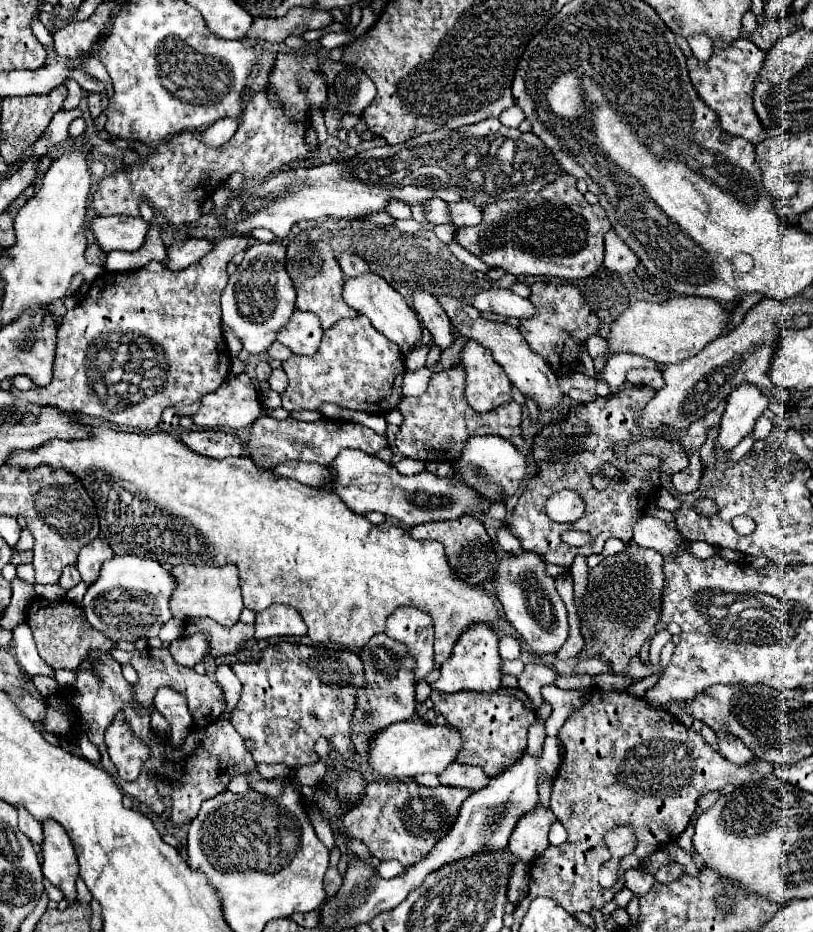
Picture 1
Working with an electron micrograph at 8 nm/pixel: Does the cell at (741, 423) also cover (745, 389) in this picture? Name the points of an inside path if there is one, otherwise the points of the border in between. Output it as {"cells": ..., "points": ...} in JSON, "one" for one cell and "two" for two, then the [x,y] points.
{"cells":"one","points":[[750,412]]}

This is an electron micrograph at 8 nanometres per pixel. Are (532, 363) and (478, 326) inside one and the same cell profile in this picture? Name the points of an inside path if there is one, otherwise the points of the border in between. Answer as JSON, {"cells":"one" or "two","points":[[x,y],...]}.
{"cells":"one","points":[[505,345]]}

